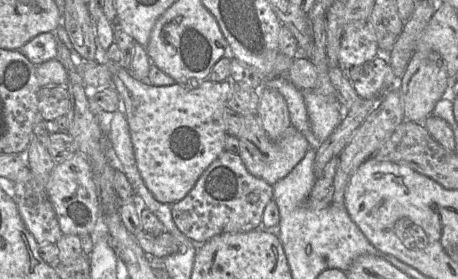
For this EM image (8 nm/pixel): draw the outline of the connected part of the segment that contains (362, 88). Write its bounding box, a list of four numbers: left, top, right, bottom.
[351,48,400,99]

